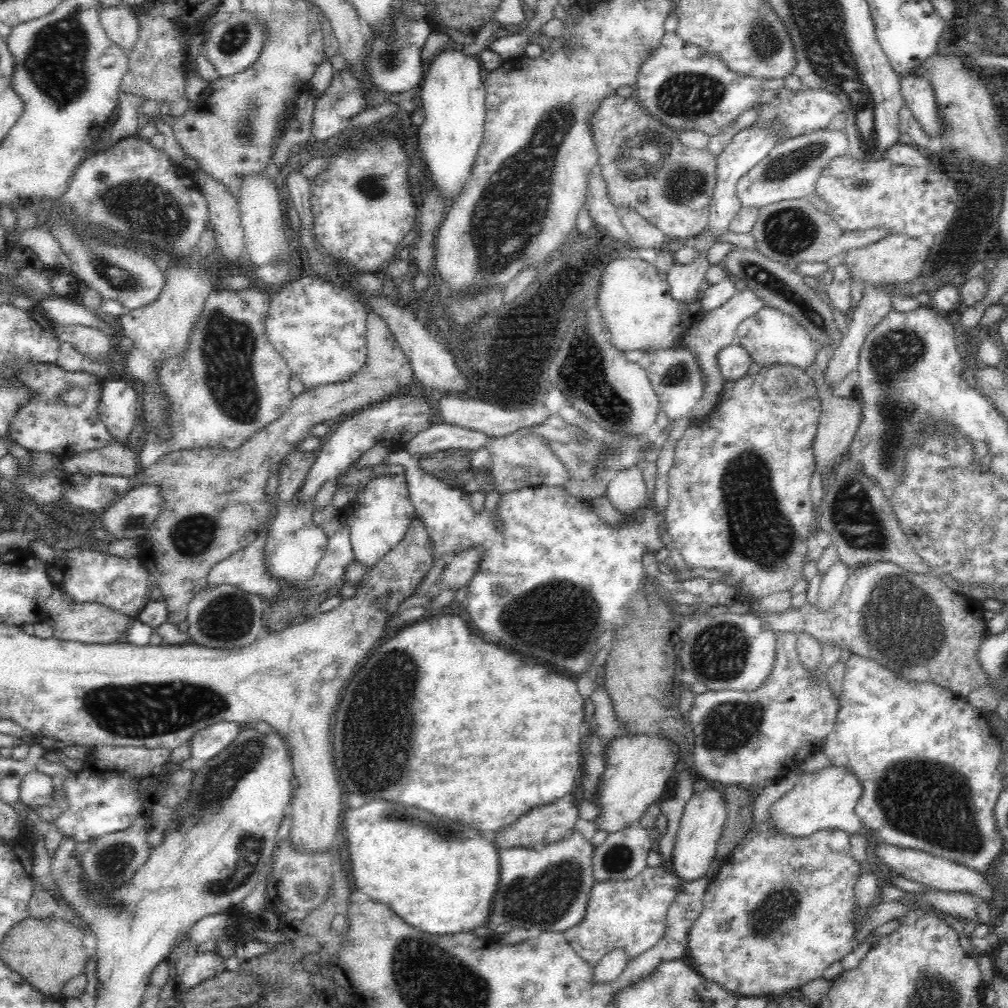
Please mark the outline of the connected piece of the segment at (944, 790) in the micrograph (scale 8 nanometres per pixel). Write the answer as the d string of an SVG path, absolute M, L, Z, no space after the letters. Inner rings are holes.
M850 655L848 662L845 664L842 700L840 700L839 705L833 732L826 739L820 741L818 751L822 752L834 767L850 770L853 773L852 775L858 779L858 783L862 787L862 794L856 802L855 813L860 817L864 829L874 831L876 841L880 843L922 850L946 860L956 861L968 868L976 869L978 872L990 872L992 862L1005 851L1002 847L1004 840L997 832L996 819L992 815L996 798L1003 791L1000 780L1004 777L1002 770L1004 753L998 738L987 722L987 714L973 708L966 699L962 699L958 694L954 694L946 688L936 685L936 683L906 681L902 677L896 677L894 672L888 671L880 663L858 655Z

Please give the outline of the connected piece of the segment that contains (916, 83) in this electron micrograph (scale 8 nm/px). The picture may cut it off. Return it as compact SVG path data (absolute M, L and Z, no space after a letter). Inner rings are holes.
M904 73L900 77L901 93L905 104L913 112L916 120L923 126L924 132L935 138L944 125L938 121L938 109L934 99L934 89L927 77L916 73Z

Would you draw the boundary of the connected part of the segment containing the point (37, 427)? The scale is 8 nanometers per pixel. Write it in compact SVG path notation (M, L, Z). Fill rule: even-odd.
M30 363L29 365L22 366L22 372L16 374L16 377L18 375L20 375L19 382L23 386L27 386L35 394L35 397L30 399L13 418L9 428L9 436L12 442L30 452L52 453L60 457L62 461L92 449L107 447L113 443L112 435L108 433L108 429L106 429L102 420L100 420L100 413L97 409L101 399L102 379L96 378L96 376L92 376L92 374L88 374L87 372L80 372L79 370L68 372L59 368L57 364L51 365L46 363ZM70 386L79 386L85 390L83 403L77 407L59 406L58 399L56 399L59 390Z

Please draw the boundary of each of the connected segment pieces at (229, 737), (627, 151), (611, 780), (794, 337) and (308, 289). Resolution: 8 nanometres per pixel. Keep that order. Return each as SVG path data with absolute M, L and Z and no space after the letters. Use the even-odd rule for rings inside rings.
M221 721L207 728L198 730L192 737L188 738L190 758L211 760L216 754L224 751L240 733L240 725L234 722Z
M610 94L602 98L596 112L588 114L588 125L598 151L597 165L606 183L606 193L617 212L632 210L640 214L668 239L691 240L708 227L709 204L716 188L716 157L708 147L694 149L682 145L678 132L646 112L635 97Z
M620 736L608 742L605 749L606 767L594 792L598 814L593 821L597 830L606 834L634 827L646 809L662 800L670 778L679 762L679 748L659 736Z
M762 307L756 314L749 316L738 325L736 342L744 348L750 359L760 367L772 367L776 364L792 366L807 372L814 369L819 350L817 342L808 331L791 316L772 307Z
M303 275L296 282L285 283L278 294L270 295L270 308L264 320L266 339L284 358L291 376L302 382L304 390L350 380L364 366L367 360L366 323L371 316L366 313L363 301L353 290L341 288L323 278Z

